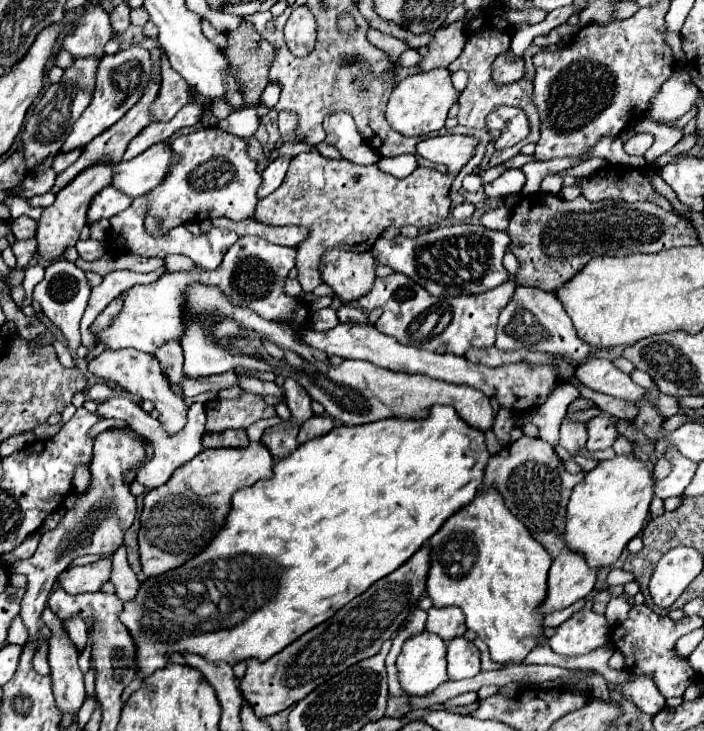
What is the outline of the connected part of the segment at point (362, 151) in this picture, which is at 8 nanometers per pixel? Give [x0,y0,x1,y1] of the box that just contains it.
[324,112,380,164]

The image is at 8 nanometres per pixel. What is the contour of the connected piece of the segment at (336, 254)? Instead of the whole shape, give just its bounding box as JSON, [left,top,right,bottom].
[322,250,376,302]

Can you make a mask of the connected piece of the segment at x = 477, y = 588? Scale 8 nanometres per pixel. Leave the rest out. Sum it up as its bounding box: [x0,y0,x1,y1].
[426,490,552,666]

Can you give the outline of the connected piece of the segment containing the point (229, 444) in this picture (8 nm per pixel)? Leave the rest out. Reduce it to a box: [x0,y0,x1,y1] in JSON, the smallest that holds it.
[202,430,248,448]

